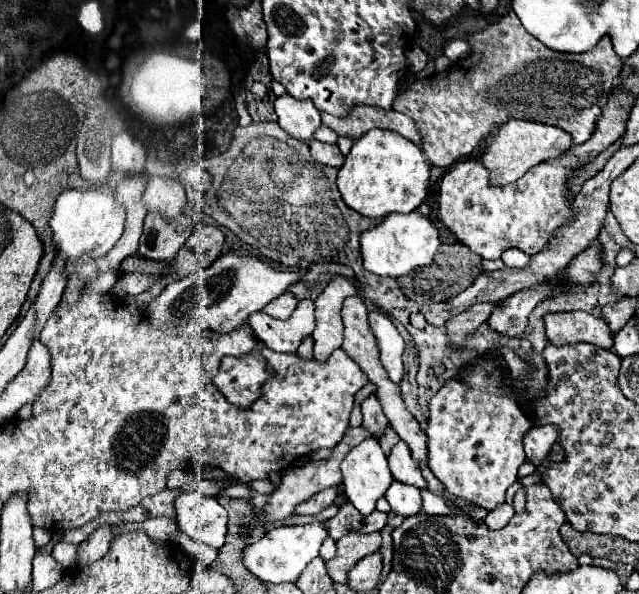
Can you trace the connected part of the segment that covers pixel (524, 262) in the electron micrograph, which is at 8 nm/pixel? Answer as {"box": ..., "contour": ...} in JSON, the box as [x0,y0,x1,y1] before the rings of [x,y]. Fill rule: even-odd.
{"box":[501,248,529,268],"contour":[[[509,248],[501,260],[505,262],[505,266],[509,268],[523,268],[523,266],[529,266],[529,254],[525,254],[523,250],[517,250],[517,248]]]}

